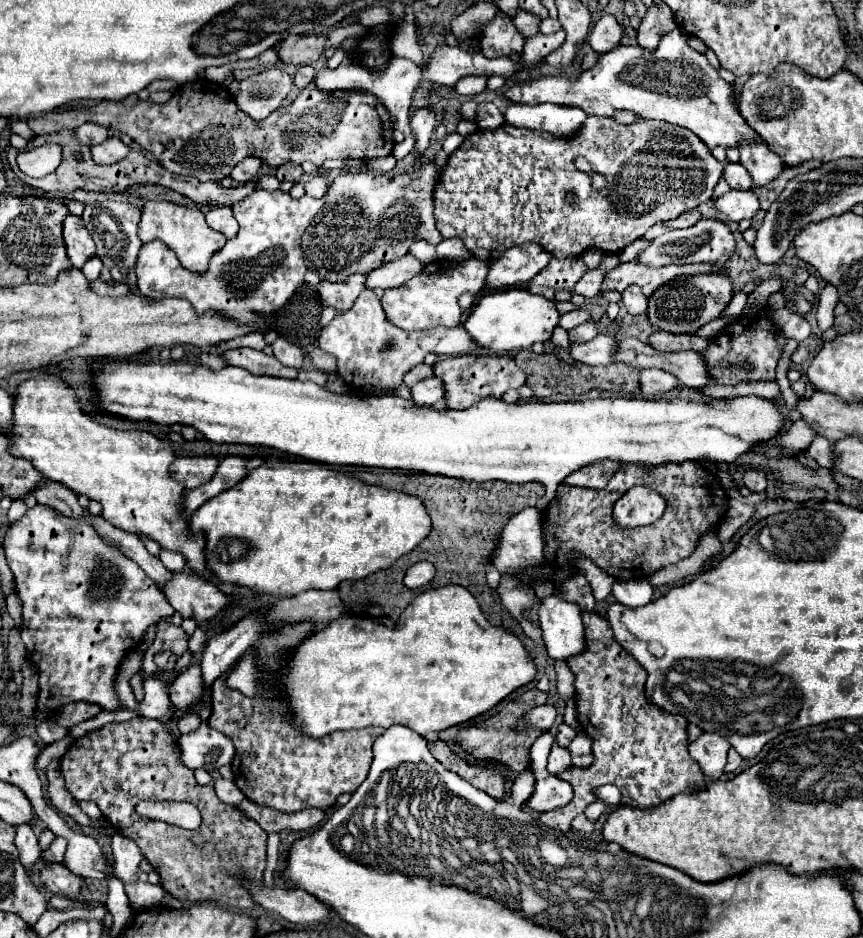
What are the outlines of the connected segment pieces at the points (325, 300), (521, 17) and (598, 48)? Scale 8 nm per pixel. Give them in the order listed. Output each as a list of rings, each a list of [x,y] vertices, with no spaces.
[[[352,274],[346,278],[346,282],[328,282],[322,280],[318,284],[320,304],[326,308],[334,308],[336,312],[346,312],[352,308],[354,300],[360,296],[360,292],[366,288],[366,274]]]
[[[520,10],[520,12],[514,16],[514,26],[518,28],[518,32],[524,34],[524,37],[530,37],[540,30],[540,18],[534,16],[534,14],[530,14],[530,12]]]
[[[606,14],[606,16],[602,16],[602,18],[594,24],[594,30],[588,34],[588,44],[592,46],[594,52],[606,54],[606,52],[610,52],[612,48],[620,46],[622,34],[624,34],[624,28],[618,24],[616,16]]]

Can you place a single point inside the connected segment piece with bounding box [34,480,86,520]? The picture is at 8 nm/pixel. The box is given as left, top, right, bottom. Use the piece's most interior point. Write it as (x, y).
(52, 494)

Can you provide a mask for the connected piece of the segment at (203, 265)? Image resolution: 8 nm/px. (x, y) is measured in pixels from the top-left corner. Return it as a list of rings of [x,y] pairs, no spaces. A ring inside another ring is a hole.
[[[146,200],[144,208],[142,208],[142,220],[140,220],[140,230],[138,236],[144,244],[152,242],[152,240],[162,240],[180,260],[180,264],[196,274],[204,274],[208,270],[210,258],[222,250],[222,246],[226,244],[226,236],[220,232],[214,232],[206,220],[204,214],[196,208],[186,208],[186,206],[178,206],[178,204],[170,204],[170,202],[154,202],[154,200]]]

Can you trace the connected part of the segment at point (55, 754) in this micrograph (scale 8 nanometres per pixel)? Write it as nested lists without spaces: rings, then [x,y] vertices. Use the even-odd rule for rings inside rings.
[[[64,738],[64,740],[58,740],[58,742],[50,744],[50,746],[46,746],[46,750],[38,756],[38,768],[42,772],[46,772],[48,764],[52,760],[60,760],[64,756],[64,752],[68,752],[68,748],[72,746],[72,742],[74,742],[74,738]]]

